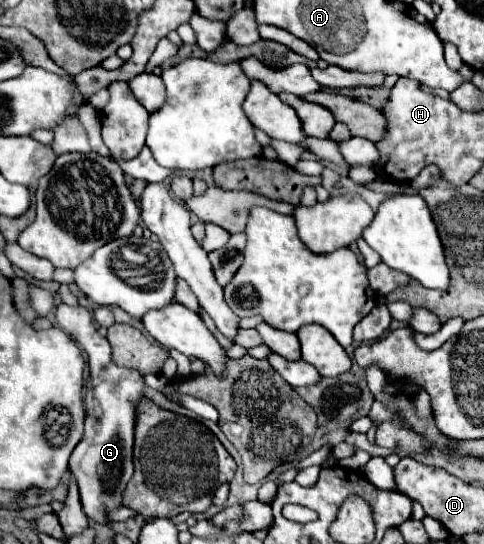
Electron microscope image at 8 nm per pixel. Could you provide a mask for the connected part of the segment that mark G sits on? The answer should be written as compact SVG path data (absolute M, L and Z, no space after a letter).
M57 306L57 320L61 330L65 330L79 346L87 352L89 358L89 378L85 390L85 434L83 440L75 446L69 470L79 486L79 496L83 512L105 524L105 510L121 508L121 494L127 482L133 476L133 440L135 440L135 418L137 406L145 398L145 380L135 368L121 368L111 360L111 348L107 338L99 336L93 316L87 308L81 306Z

